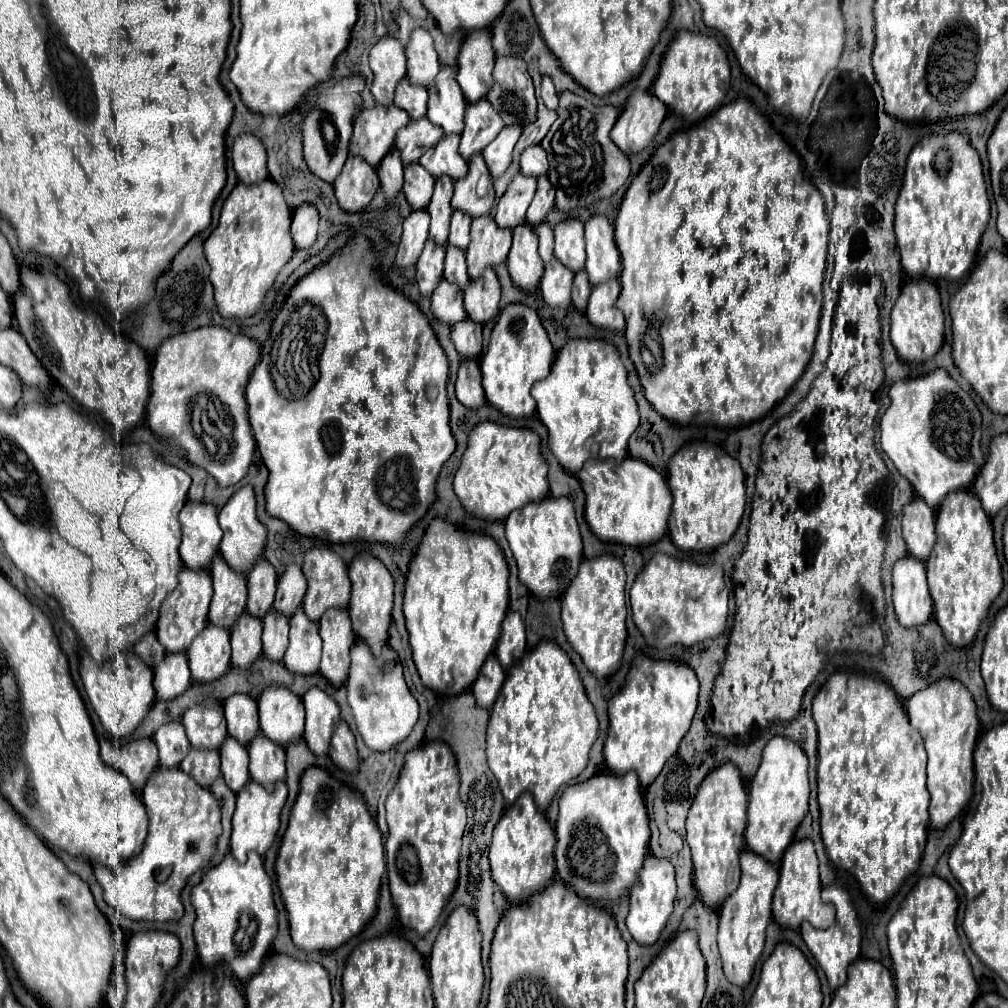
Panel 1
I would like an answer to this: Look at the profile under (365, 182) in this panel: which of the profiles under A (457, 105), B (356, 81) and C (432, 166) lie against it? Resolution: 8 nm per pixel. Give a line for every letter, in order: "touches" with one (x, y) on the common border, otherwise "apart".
A: apart
B: touches (341, 169)
C: apart

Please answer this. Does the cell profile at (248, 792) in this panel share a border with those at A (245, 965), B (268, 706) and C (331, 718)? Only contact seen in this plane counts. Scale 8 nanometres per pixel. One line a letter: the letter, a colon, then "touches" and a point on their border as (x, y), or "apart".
A: touches (247, 856)
B: apart
C: apart

